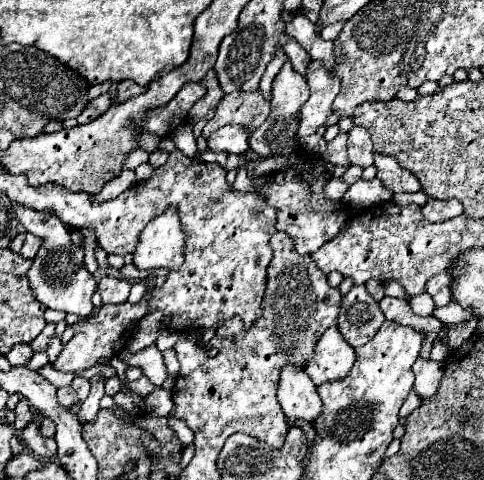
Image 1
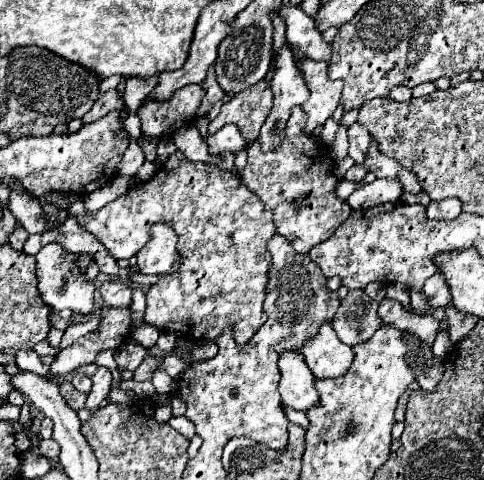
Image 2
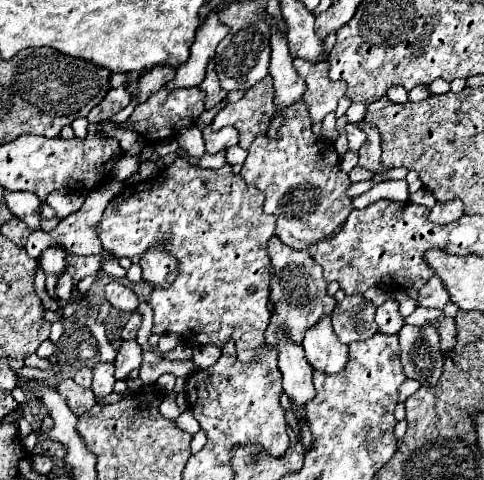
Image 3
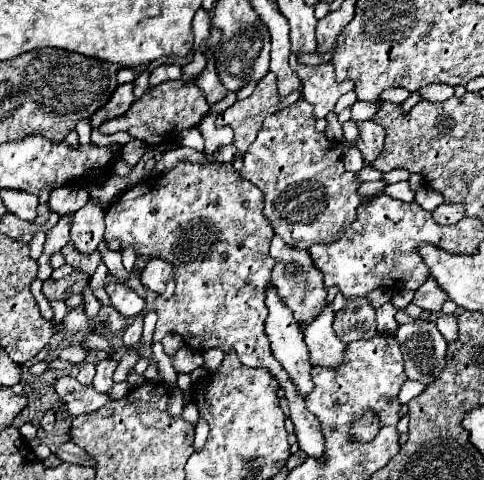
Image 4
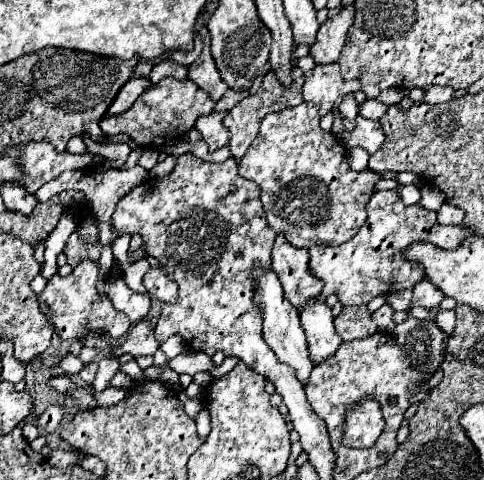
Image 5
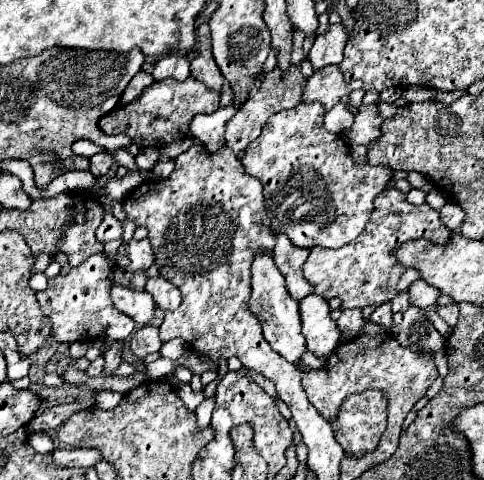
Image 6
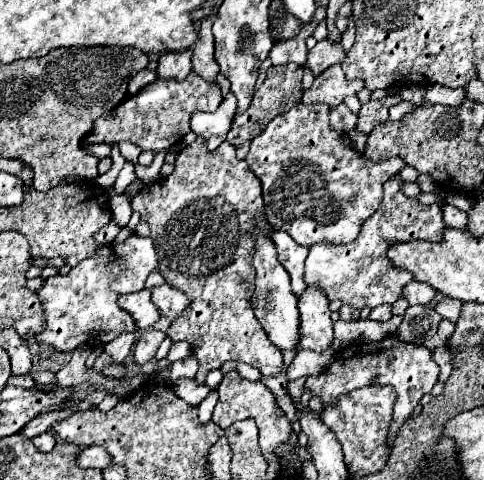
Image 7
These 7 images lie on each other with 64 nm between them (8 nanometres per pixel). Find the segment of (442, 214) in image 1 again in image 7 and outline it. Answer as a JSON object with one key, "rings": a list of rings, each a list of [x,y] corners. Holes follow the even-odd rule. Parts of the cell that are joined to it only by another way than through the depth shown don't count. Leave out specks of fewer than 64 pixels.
{"rings":[[[450,204],[442,206],[442,210],[444,210],[444,224],[448,228],[466,228],[468,226],[468,214],[466,212],[462,212]]]}

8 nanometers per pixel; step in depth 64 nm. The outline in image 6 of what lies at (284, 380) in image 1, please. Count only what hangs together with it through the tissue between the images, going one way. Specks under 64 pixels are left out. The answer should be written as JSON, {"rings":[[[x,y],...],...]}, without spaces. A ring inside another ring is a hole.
{"rings":[[[258,252],[254,262],[252,262],[252,296],[250,296],[250,308],[252,314],[260,320],[264,338],[266,342],[288,362],[294,366],[298,364],[300,356],[306,352],[304,336],[300,332],[300,312],[298,312],[298,302],[288,294],[286,290],[286,280],[278,266],[274,264],[272,252]]]}

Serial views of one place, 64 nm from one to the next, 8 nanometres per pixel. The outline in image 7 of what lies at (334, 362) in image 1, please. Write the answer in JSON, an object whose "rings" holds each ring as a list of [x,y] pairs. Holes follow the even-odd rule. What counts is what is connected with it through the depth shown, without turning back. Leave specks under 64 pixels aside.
{"rings":[[[308,286],[300,294],[300,348],[310,348],[314,352],[324,352],[332,346],[334,330],[330,320],[328,298],[318,286]]]}

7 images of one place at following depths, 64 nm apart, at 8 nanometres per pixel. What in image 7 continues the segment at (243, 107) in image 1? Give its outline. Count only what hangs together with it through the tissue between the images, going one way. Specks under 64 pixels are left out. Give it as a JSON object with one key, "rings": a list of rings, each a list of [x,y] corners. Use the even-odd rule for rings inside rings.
{"rings":[[[298,64],[272,66],[270,72],[268,72],[268,76],[266,76],[266,80],[264,80],[262,86],[260,86],[260,90],[256,90],[250,108],[248,108],[244,114],[240,114],[240,116],[234,118],[232,128],[230,128],[230,132],[228,132],[228,142],[230,142],[232,146],[240,146],[240,144],[244,144],[246,140],[256,138],[256,136],[268,126],[268,122],[270,122],[272,118],[276,118],[276,116],[288,112],[292,106],[300,104],[300,100],[302,100],[302,76],[304,76],[304,74],[302,74],[302,66],[298,66]]]}

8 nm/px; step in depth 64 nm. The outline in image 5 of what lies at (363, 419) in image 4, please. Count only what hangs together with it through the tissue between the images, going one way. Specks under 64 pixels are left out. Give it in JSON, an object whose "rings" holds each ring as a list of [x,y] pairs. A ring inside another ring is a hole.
{"rings":[[[364,396],[346,412],[342,444],[348,448],[370,448],[378,440],[382,430],[384,418],[378,400]]]}

